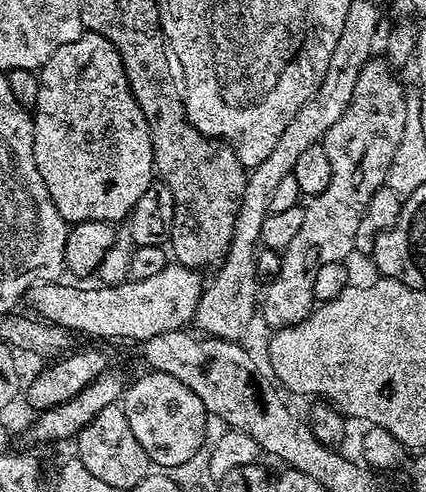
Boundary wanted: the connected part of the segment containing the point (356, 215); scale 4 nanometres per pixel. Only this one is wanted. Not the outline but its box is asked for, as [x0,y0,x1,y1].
[259,57,407,329]

